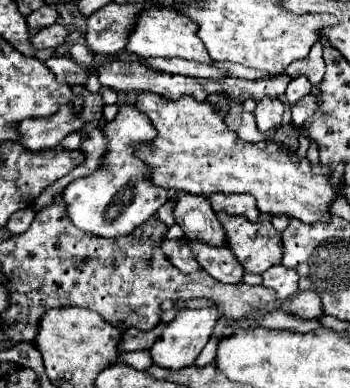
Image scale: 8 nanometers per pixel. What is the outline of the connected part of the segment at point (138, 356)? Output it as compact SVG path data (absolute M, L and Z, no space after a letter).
M149 349L144 351L123 352L119 354L116 363L123 362L138 370L144 370L154 365Z

